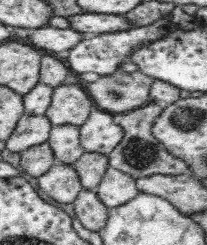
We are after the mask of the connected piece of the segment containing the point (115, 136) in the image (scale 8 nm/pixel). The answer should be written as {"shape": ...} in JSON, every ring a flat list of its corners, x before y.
{"shape":[[99,107,93,109,87,121,78,126,81,145,86,152,109,155,123,139,124,129,113,121,113,116]]}

